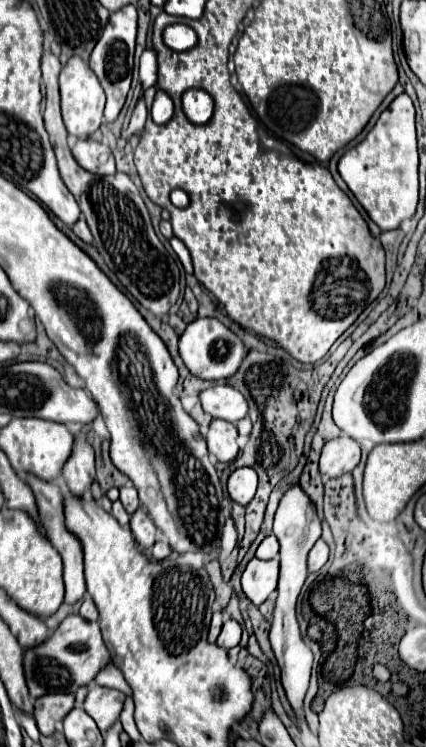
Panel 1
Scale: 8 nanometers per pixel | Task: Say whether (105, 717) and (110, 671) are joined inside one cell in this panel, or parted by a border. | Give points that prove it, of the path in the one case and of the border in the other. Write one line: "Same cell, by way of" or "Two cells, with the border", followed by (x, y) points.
Two cells, with the border (94, 683), (101, 686), (111, 687), (112, 689), (117, 689), (118, 691), (124, 693), (124, 695), (127, 695), (127, 697)

